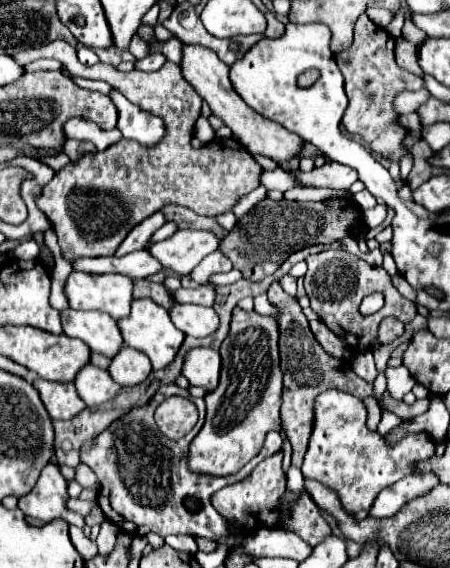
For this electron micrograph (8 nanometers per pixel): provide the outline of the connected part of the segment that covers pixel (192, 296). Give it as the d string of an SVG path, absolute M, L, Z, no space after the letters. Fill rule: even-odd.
M201 285L197 289L177 289L171 291L173 299L177 303L195 303L195 305L209 305L213 307L215 301L215 287L213 285Z

